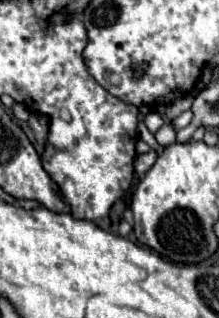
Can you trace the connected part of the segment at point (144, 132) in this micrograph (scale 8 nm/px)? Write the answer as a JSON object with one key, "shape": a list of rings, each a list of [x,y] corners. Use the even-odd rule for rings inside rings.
{"shape":[[[139,122],[137,127],[137,134],[140,140],[145,141],[150,147],[154,147],[154,149],[156,149],[158,153],[162,151],[162,145],[158,145],[158,142],[156,141],[154,134],[148,131],[144,122]]]}

